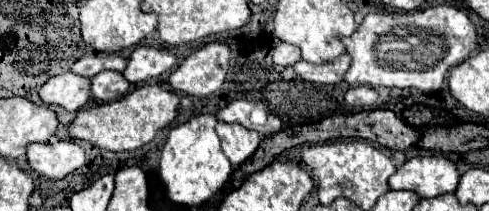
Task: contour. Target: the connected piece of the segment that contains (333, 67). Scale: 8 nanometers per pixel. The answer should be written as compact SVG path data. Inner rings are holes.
M342 53L330 63L324 65L312 65L308 61L298 61L294 65L296 75L300 75L304 81L310 81L316 85L336 85L342 81L346 82L346 69L350 67L350 55Z

